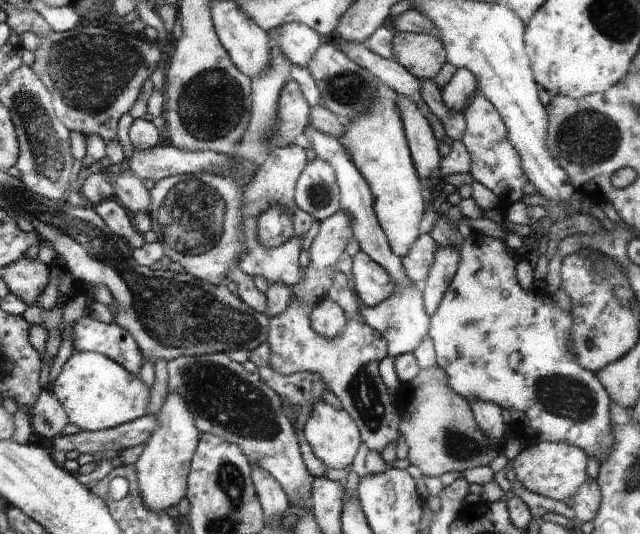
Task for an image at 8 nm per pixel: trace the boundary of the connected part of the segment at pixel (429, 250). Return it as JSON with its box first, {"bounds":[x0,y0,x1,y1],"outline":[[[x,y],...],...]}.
{"bounds":[402,234,437,285],"outline":[[[425,234],[414,242],[411,253],[402,259],[406,273],[415,283],[422,285],[428,277],[437,249],[434,239]]]}

